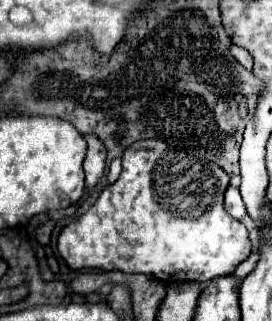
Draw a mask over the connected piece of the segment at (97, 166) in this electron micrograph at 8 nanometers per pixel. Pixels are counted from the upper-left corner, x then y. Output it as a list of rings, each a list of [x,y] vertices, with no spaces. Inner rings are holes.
[[[85,136],[85,140],[87,140],[87,146],[89,146],[85,162],[83,162],[85,186],[93,188],[101,180],[101,176],[105,172],[105,156],[107,156],[107,152],[105,152],[105,146],[103,146],[103,142],[99,138]]]

